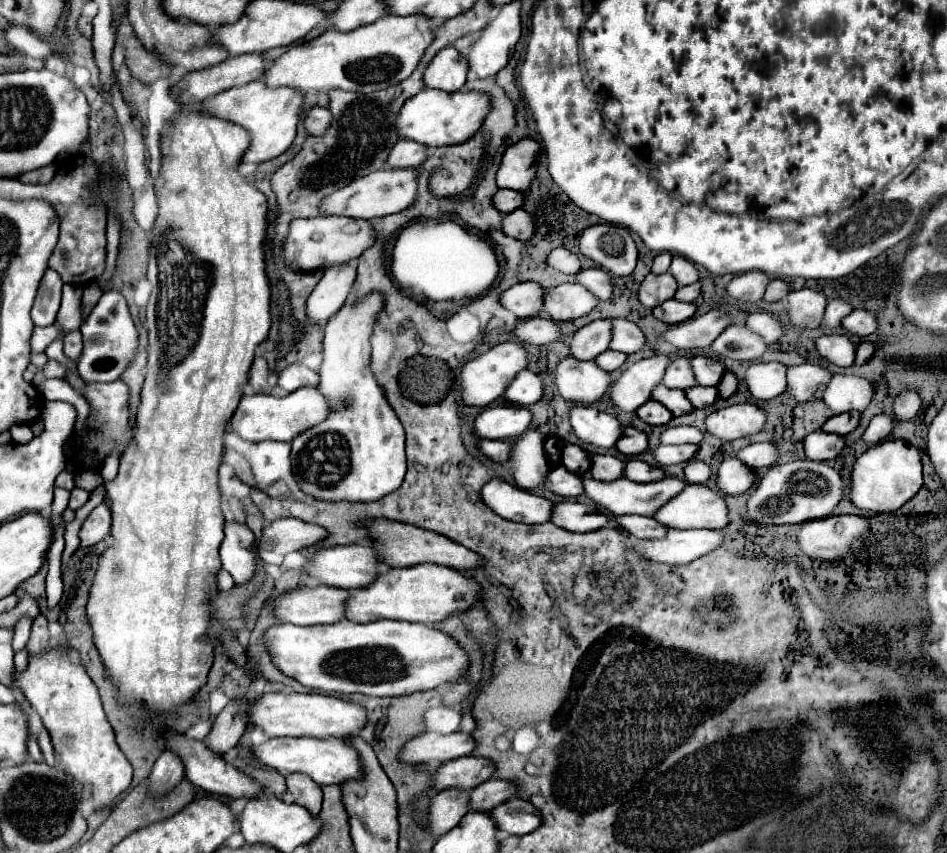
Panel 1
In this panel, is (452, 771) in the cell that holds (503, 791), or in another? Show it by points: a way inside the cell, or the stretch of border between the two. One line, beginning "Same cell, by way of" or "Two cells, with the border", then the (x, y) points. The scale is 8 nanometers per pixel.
Two cells, with the border (469, 791), (474, 789), (474, 787), (480, 785), (480, 783), (484, 783), (484, 781), (487, 781), (488, 779), (491, 779), (494, 776)

